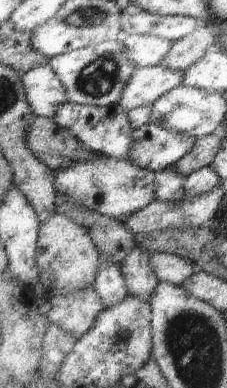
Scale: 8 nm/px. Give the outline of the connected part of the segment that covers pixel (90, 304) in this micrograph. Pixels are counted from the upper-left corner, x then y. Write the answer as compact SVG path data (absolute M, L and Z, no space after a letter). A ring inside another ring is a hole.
M93 287L78 294L50 298L50 302L53 309L46 315L49 322L72 333L76 340L94 327L96 317L105 309Z

